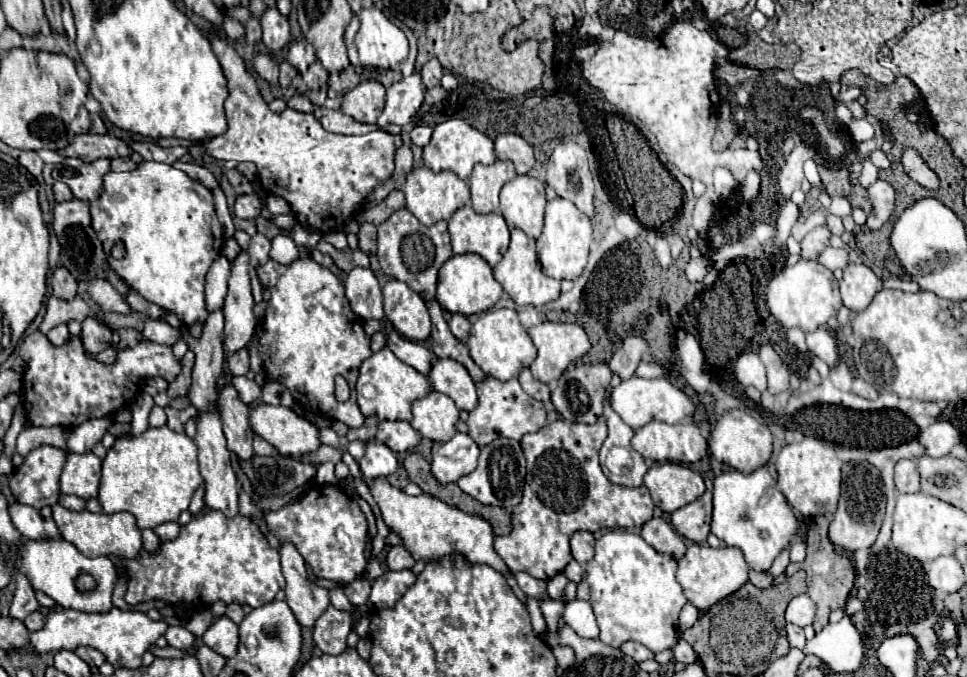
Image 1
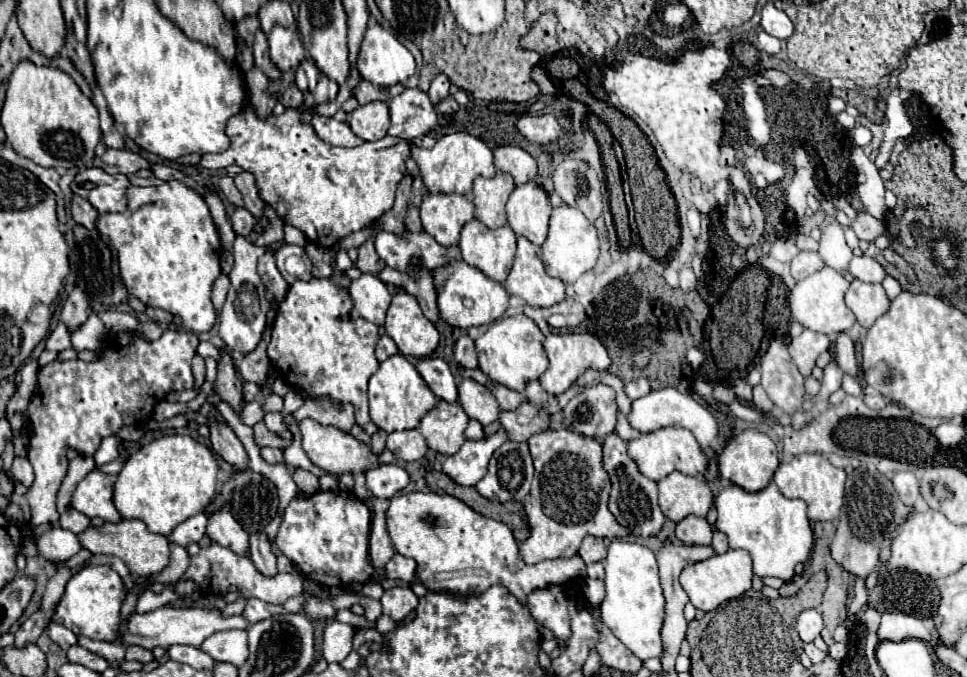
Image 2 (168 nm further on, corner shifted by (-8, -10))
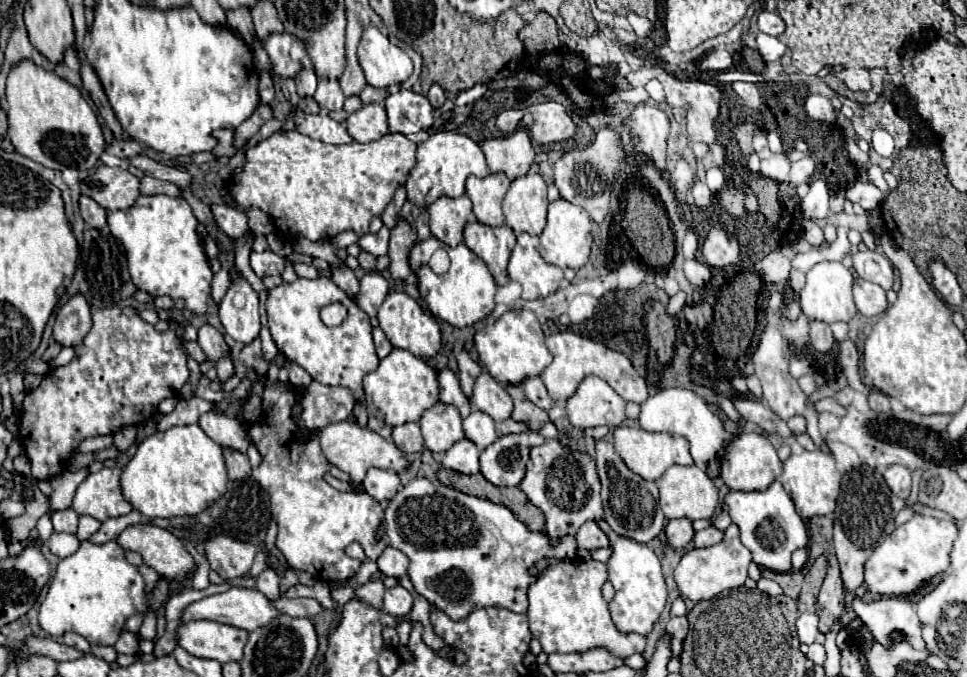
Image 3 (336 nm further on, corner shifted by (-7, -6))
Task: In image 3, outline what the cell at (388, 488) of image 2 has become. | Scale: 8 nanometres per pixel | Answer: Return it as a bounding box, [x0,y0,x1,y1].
[363,469,401,501]

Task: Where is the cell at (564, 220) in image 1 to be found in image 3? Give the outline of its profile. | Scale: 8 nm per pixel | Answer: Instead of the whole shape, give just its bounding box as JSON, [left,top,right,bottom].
[539,199,593,269]

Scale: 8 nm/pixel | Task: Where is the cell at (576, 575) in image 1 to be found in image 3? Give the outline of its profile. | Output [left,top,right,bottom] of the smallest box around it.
[385,479,577,619]

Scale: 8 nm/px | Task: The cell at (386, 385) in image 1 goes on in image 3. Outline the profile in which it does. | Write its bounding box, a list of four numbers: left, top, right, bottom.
[363,349,439,427]

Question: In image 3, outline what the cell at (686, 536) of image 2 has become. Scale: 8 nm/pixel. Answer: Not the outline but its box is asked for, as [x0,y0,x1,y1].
[665,519,695,549]

